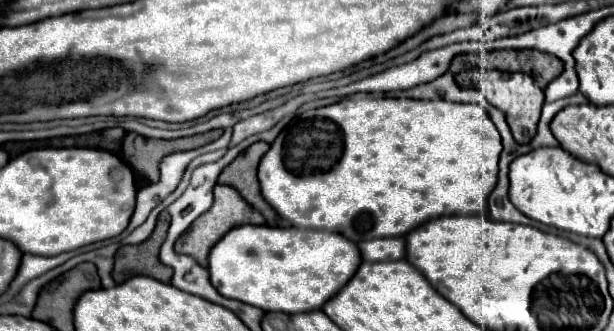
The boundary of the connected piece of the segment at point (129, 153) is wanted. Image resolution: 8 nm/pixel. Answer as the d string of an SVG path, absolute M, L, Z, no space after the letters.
M214 129L194 137L182 137L176 141L156 141L156 139L144 139L136 133L126 133L122 143L122 153L134 171L138 171L140 175L144 175L148 181L154 183L160 177L158 163L162 161L162 157L182 149L202 147L210 141L216 141L220 135L222 135L222 129Z

